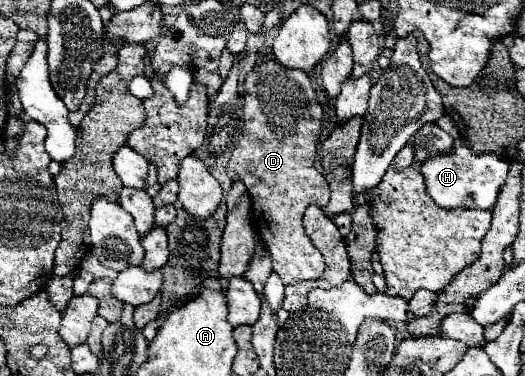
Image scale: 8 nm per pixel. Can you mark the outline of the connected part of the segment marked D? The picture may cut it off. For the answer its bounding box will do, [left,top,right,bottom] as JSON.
[227,63,329,285]

